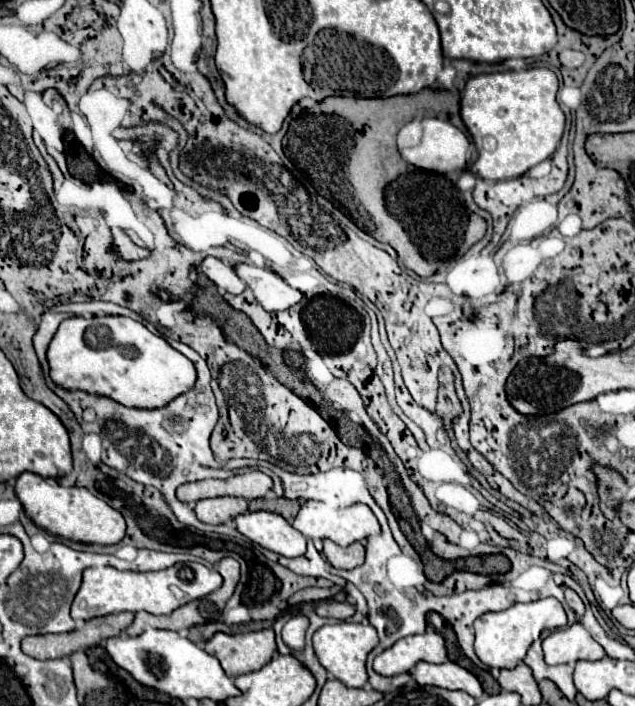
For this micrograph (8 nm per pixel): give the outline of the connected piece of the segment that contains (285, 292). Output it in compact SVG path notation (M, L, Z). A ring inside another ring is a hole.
M236 264L234 270L252 288L254 298L268 312L288 310L302 298L300 290L288 286L278 274L274 274L268 268L258 268L252 264Z

